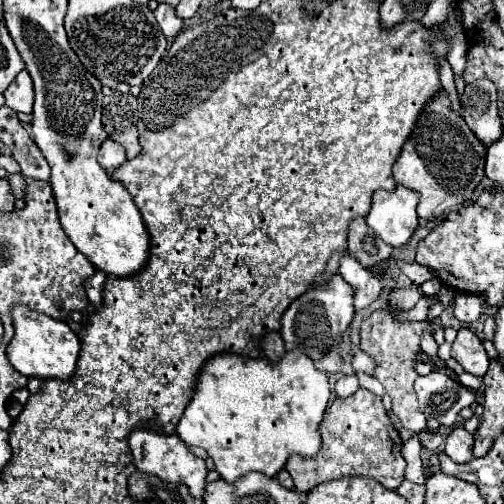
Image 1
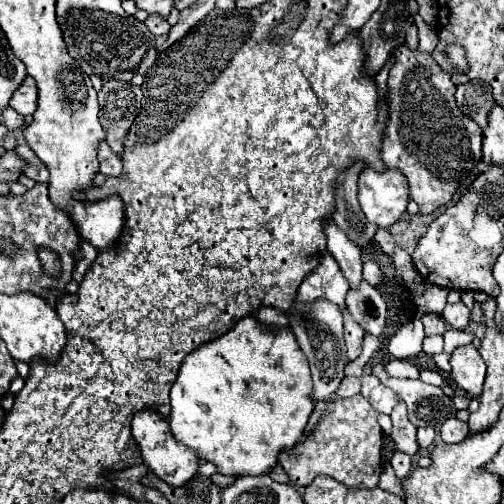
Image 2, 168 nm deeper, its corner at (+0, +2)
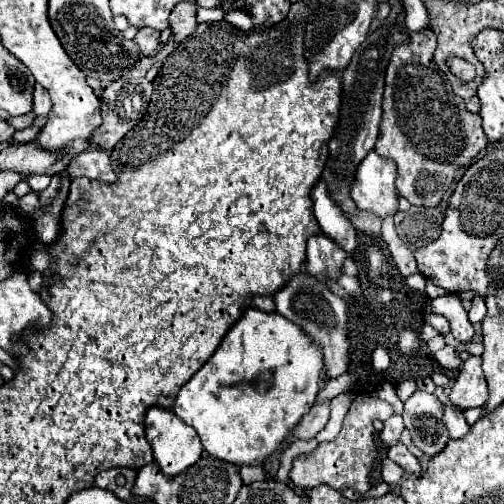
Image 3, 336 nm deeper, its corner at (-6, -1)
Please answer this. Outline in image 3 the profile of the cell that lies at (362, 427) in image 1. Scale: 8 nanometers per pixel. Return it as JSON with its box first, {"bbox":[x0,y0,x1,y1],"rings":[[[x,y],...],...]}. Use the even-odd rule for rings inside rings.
{"bbox":[289,394,393,494],"rings":[[[377,394],[357,396],[343,420],[343,428],[339,436],[333,442],[323,442],[313,452],[301,454],[293,460],[293,468],[289,472],[289,478],[293,480],[293,484],[299,486],[301,490],[311,490],[319,484],[327,484],[335,490],[353,488],[359,494],[365,494],[371,488],[369,472],[377,456],[377,446],[373,438],[375,434],[373,420],[387,420],[391,414],[393,414],[391,404],[381,400]]]}

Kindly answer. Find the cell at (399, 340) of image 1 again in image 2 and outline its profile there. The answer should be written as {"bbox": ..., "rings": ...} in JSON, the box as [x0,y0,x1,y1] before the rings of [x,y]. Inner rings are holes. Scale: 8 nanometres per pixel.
{"bbox":[391,399,419,455],"rings":[[[399,399],[393,413],[391,413],[391,419],[393,419],[393,441],[395,441],[395,447],[399,451],[405,451],[409,455],[415,455],[419,451],[419,445],[417,445],[417,427],[409,421],[407,417],[407,409],[405,409],[405,403]]]}

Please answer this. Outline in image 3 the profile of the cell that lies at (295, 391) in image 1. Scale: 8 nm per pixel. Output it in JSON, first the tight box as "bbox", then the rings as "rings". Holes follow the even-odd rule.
{"bbox":[173,308,323,466],"rings":[[[247,308],[219,350],[183,386],[173,410],[193,426],[203,448],[235,466],[265,464],[313,406],[319,392],[323,352],[297,324],[279,312]]]}

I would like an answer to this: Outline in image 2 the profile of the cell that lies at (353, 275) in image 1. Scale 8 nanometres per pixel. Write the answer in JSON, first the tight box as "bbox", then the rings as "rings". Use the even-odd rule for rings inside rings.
{"bbox":[325,223,363,289],"rings":[[[329,223],[325,227],[325,235],[327,235],[327,251],[335,257],[335,261],[339,263],[343,277],[349,281],[351,289],[359,289],[361,281],[363,281],[363,259],[361,259],[361,249],[355,247],[347,235],[335,225]]]}

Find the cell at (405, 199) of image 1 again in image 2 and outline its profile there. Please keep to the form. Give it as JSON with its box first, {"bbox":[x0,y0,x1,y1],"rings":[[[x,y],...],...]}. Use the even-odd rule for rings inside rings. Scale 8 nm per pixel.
{"bbox":[359,169,409,229],"rings":[[[363,169],[359,175],[359,203],[367,221],[389,229],[407,213],[409,187],[405,177],[393,169],[383,173]]]}

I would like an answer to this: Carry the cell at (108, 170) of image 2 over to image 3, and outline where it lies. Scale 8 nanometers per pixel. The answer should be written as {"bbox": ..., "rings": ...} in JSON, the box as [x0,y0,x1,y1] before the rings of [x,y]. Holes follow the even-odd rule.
{"bbox":[67,146,117,184],"rings":[[[97,146],[75,156],[71,160],[71,164],[67,166],[67,172],[71,178],[87,176],[91,180],[99,180],[99,182],[107,182],[107,184],[113,184],[117,180],[117,174],[111,168],[109,154]]]}

